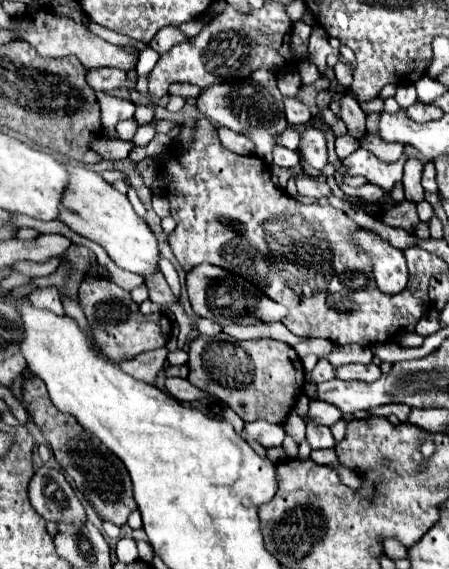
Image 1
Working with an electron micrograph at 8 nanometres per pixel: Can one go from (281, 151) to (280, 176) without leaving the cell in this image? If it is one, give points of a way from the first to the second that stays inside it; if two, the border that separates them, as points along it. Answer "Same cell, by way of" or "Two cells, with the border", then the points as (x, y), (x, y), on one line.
Two cells, with the border (273, 165), (283, 168), (292, 168), (300, 164)

